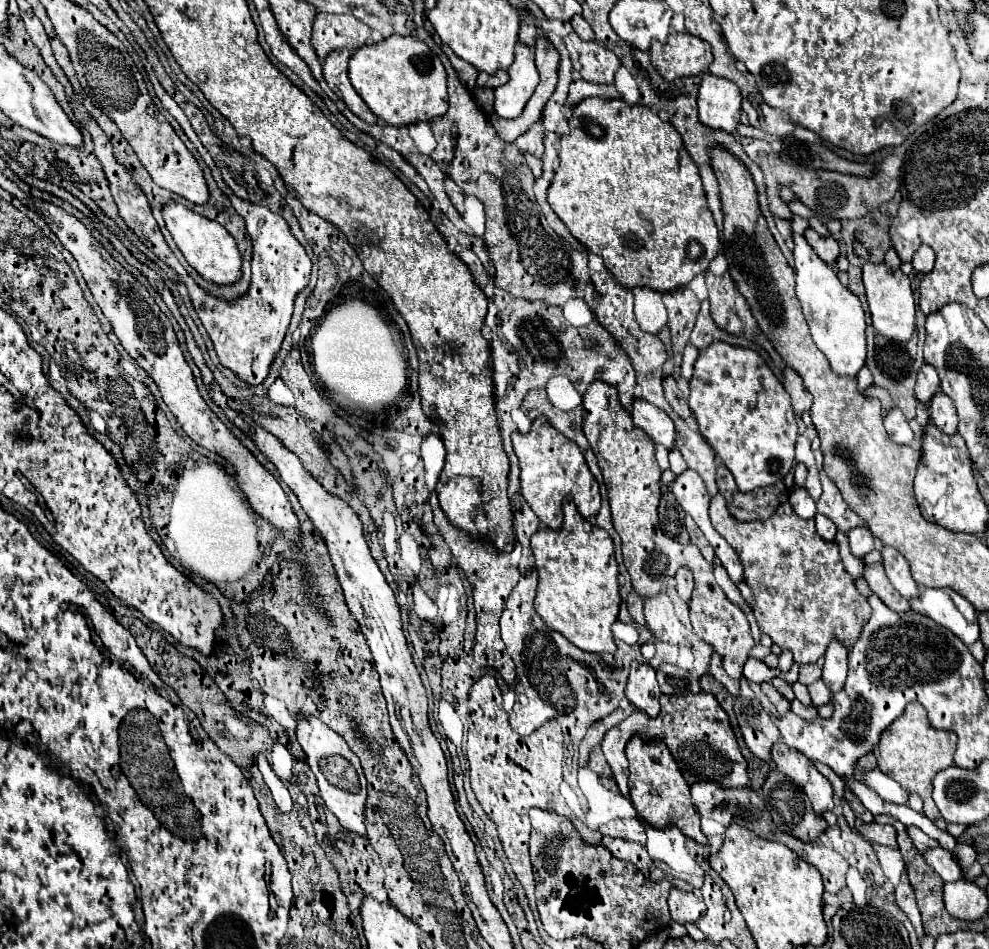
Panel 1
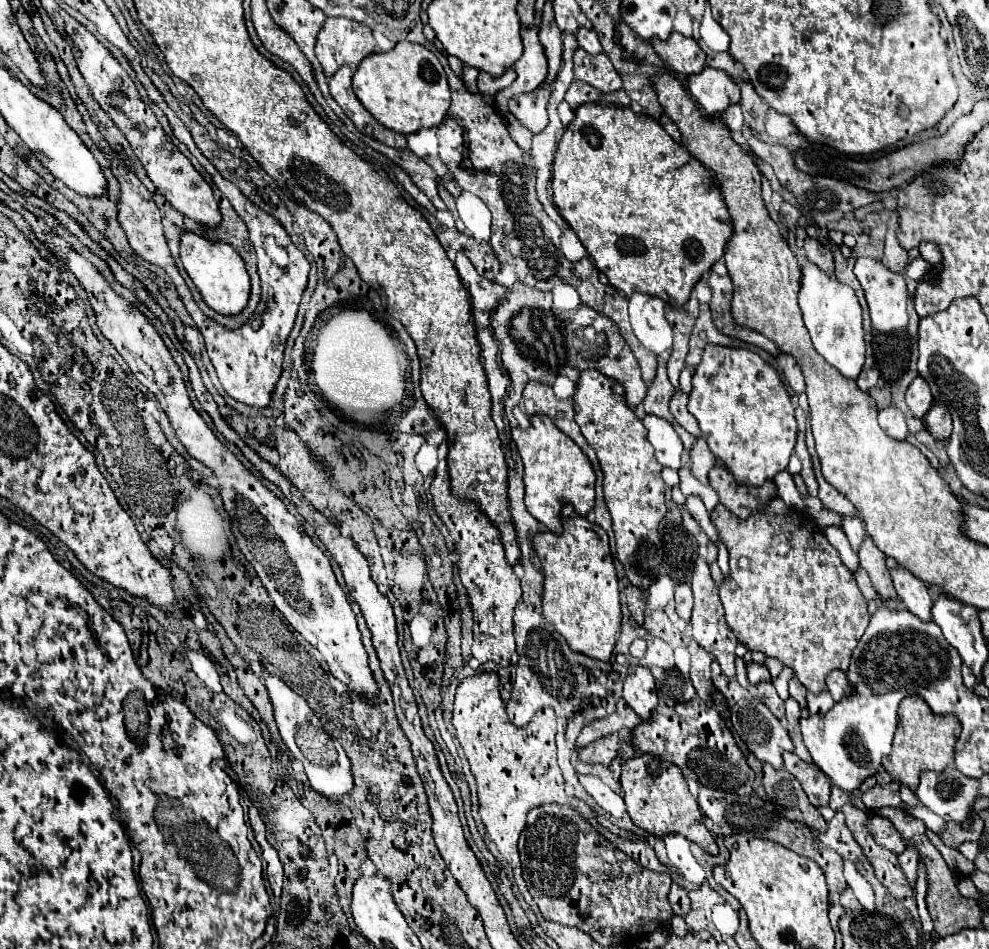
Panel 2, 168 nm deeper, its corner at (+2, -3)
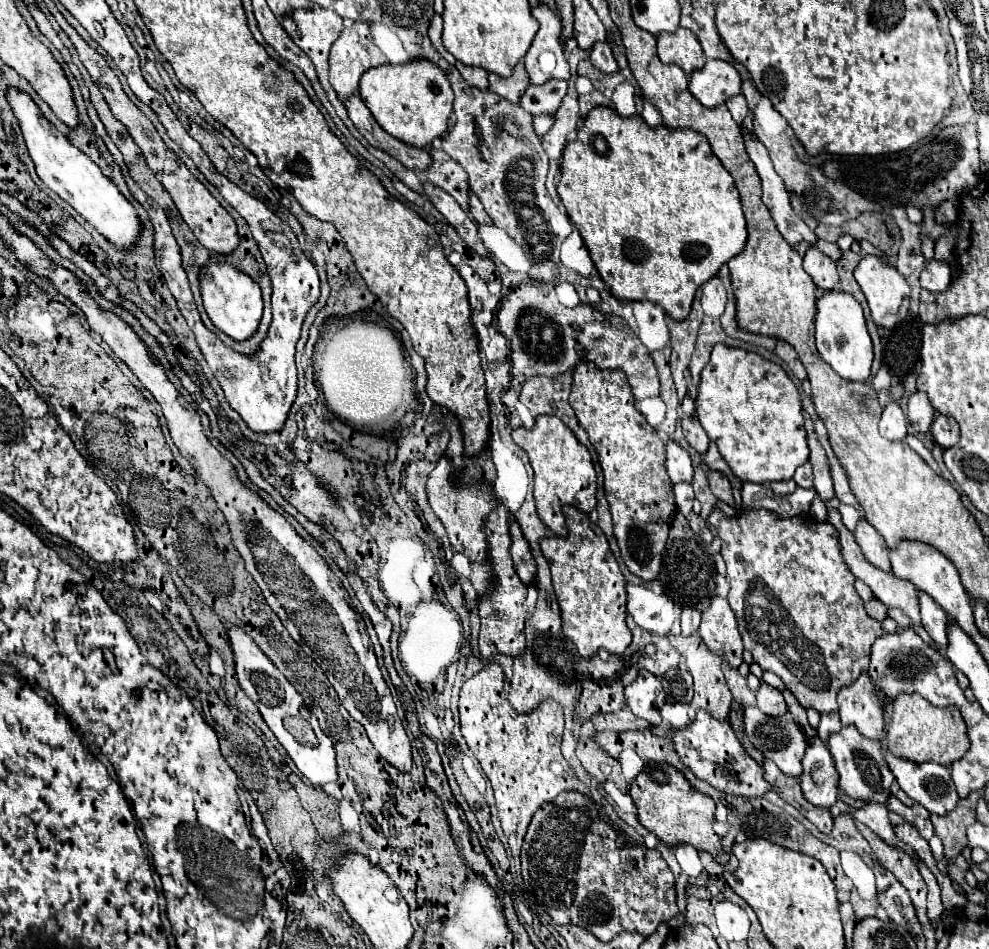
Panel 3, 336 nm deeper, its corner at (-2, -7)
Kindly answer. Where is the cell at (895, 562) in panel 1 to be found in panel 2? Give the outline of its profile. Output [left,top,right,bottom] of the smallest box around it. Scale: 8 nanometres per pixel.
[891,567,933,619]

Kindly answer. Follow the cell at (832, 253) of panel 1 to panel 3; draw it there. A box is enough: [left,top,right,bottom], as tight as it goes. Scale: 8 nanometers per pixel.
[803,247,837,291]

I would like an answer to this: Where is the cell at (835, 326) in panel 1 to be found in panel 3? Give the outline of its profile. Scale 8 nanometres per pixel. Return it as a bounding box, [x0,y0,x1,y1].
[815,291,873,381]

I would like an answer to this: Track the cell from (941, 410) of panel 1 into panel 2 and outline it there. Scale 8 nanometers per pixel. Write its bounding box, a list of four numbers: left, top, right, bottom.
[925,403,951,441]

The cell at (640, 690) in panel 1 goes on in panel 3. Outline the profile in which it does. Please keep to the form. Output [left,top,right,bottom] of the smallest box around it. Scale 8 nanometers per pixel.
[625,669,665,725]

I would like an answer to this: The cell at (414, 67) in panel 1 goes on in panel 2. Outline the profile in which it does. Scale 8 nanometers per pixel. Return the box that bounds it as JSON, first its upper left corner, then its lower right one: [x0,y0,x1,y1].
[353,41,451,135]

